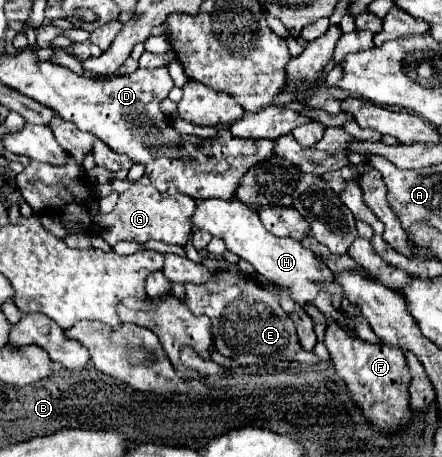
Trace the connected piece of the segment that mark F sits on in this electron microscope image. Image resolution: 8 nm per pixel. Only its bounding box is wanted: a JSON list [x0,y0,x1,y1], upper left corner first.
[325,320,409,430]

